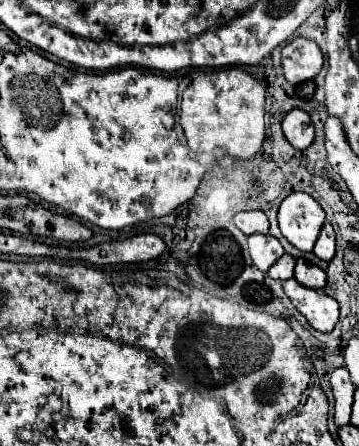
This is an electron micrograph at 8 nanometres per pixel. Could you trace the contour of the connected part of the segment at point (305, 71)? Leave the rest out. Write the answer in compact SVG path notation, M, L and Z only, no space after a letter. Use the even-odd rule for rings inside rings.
M293 38L283 50L283 72L291 84L307 82L317 76L323 66L323 54L317 42L309 38Z

